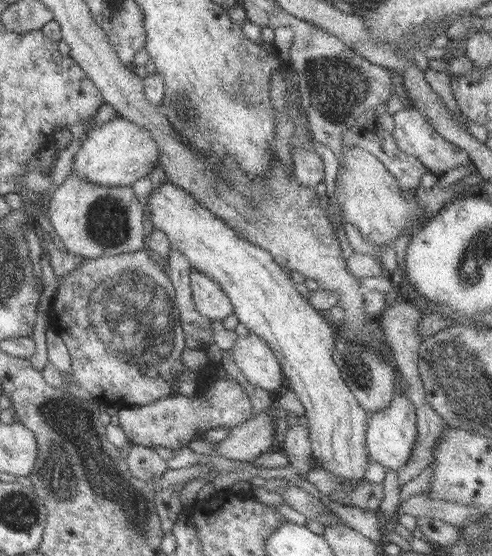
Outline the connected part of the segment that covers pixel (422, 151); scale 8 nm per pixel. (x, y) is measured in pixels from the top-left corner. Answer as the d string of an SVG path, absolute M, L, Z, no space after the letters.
M417 108L397 111L393 114L395 128L393 135L397 141L397 146L405 152L415 156L429 172L441 176L459 166L468 166L469 155L465 150L451 144L448 140L438 134L434 127L427 121L427 117Z

